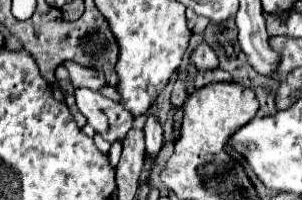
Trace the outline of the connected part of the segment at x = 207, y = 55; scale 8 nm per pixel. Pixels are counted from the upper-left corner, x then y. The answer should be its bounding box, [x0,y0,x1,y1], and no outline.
[191,42,219,72]

